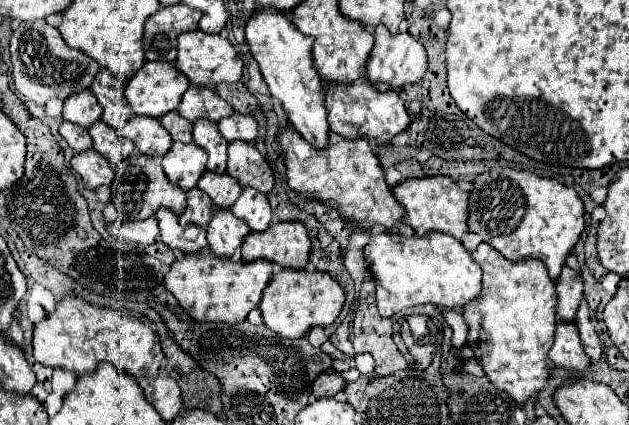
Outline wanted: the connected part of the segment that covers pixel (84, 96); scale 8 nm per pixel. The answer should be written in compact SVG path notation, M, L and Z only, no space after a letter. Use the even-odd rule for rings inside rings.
M90 89L78 91L78 95L70 95L70 99L64 101L62 117L70 123L80 125L80 127L90 127L94 121L100 119L100 115L102 115L102 109Z

